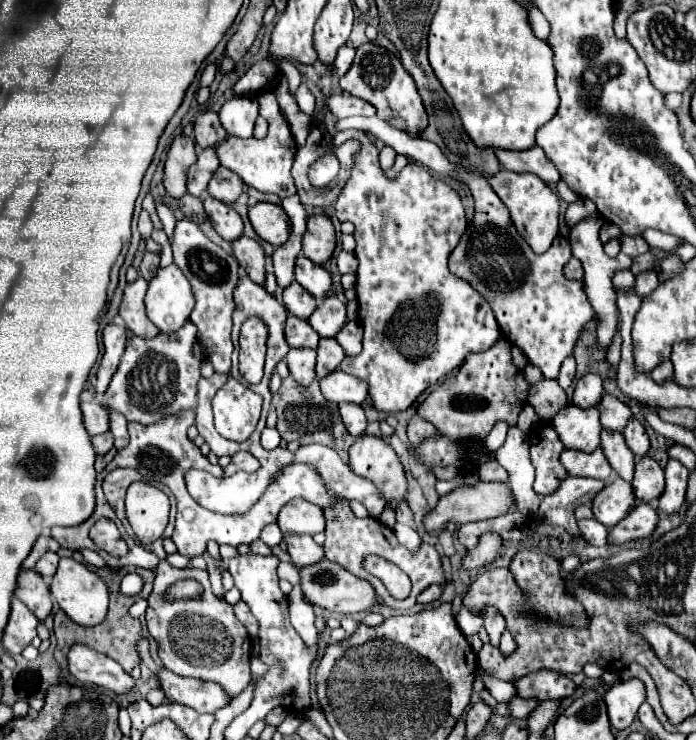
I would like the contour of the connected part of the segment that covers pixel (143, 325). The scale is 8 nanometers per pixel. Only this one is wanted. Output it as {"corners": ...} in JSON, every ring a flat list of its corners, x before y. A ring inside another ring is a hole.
{"corners":[[141,276,133,284,127,284,119,306,119,316,135,336,153,338,159,334,159,328,145,314,145,304,143,304,145,292,147,292,147,280]]}

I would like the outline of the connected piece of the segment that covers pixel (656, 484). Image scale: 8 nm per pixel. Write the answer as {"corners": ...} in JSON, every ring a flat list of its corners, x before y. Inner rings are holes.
{"corners":[[643,456,635,464,635,478,633,478,633,494,637,502,655,504,663,492,663,484,665,480,661,466,653,458]]}

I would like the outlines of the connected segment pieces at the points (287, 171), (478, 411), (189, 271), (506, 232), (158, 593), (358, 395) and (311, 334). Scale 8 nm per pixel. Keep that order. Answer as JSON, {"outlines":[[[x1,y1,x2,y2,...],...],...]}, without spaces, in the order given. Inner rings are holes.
{"outlines":[[[265,92,263,96,259,96,259,112,263,114,263,118,269,122,269,132,263,140,257,138,227,138,223,144,217,146,217,156,221,160,221,166,229,168,231,172,239,174,241,180,251,186,257,188,259,192,265,194,277,194,279,198,287,198,295,194,295,182,291,176,291,166,293,166,293,158,297,152,297,144,291,136,289,124,285,120,285,116,281,114,281,108,277,104,277,98,273,92]],[[501,338,489,350,469,354,457,374,437,386,423,404,419,404,417,412,451,440,483,440,499,420,515,426,517,414,527,402,527,392,529,384,523,372,511,362,511,344]],[[177,220,173,236,171,236,173,260,183,270,187,280,193,284,195,294,195,308,191,312,191,322,199,328,197,340,205,348,205,358,215,366,215,372,227,372,231,366,233,343,231,331,233,326,233,288,239,282,239,264,237,260,227,254,223,248,213,244,191,220]],[[457,172,451,178,463,182,475,198,473,222,449,258,451,272,469,280,485,296,503,336,523,350,529,364,541,368,543,378,557,378,561,362,573,352,579,332,595,318,583,292,583,282,563,276,563,266,571,258,569,242,561,238,545,254,535,254,511,224,509,210,493,192,487,178,469,172]],[[165,560,155,568,155,584,149,594,149,608,145,612,149,634,159,644,159,658,165,668,173,670,173,674,183,678,197,678,205,682,217,682,229,698,239,696,249,684,251,678,251,638,245,626,235,618,233,606,225,600,217,598,211,590,209,576,205,570,195,568,173,568],[179,580,197,580,203,586,199,598,181,598,167,600,167,588]],[[335,370,321,380,321,392,329,402,355,402,361,404,369,396,369,384,365,380,345,374,343,370]],[[289,316,285,324,285,340,291,348,317,348,319,334,311,328,307,320]]]}

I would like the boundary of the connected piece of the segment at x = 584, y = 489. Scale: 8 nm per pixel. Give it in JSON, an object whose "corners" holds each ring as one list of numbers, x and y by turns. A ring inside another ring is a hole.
{"corners":[[567,476,561,482,561,488,557,492,551,492,543,498,539,506,539,520,545,524,559,524,573,536,579,536,577,530,577,518,575,518,575,508,591,502,593,496,605,486,605,482,595,480,595,478,571,478]]}

